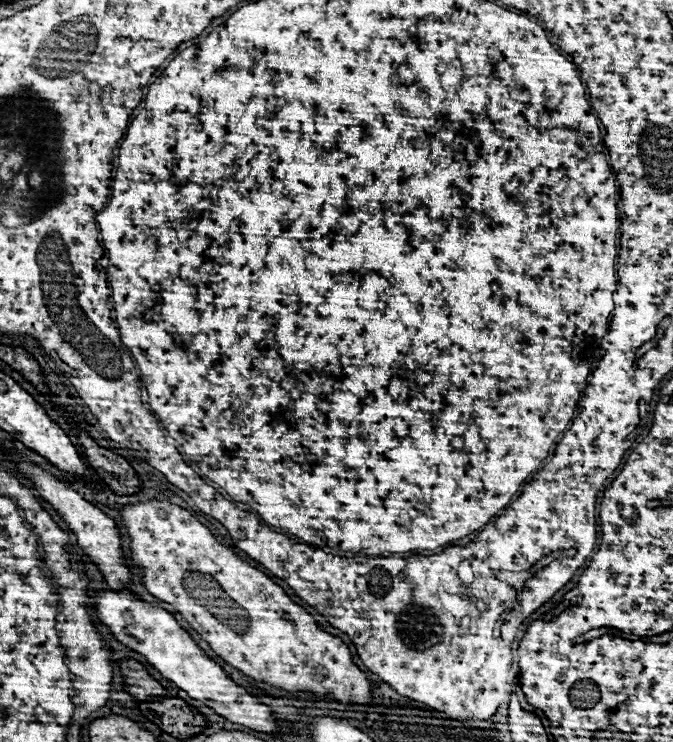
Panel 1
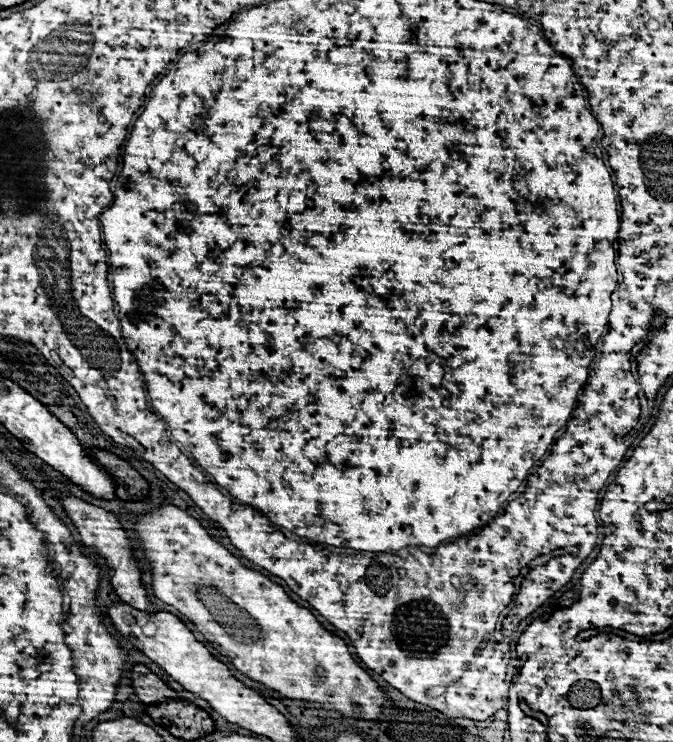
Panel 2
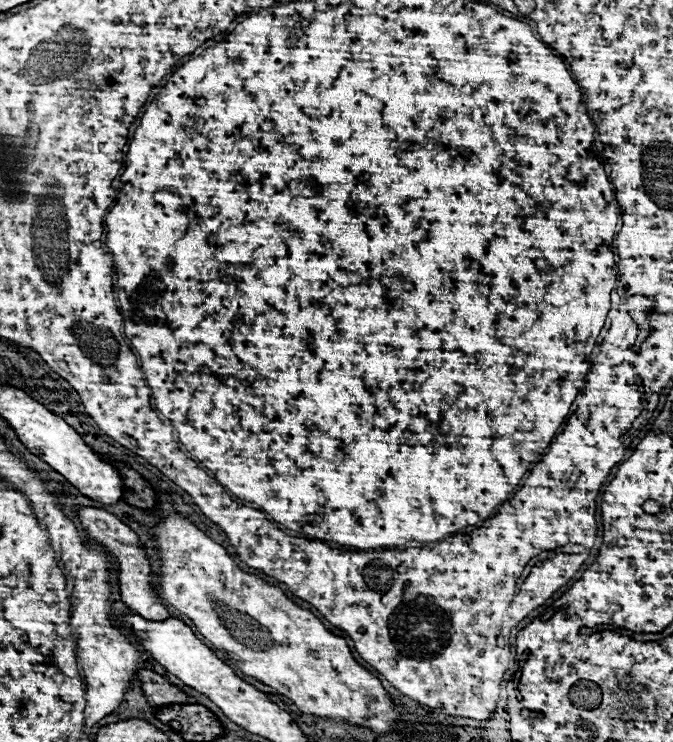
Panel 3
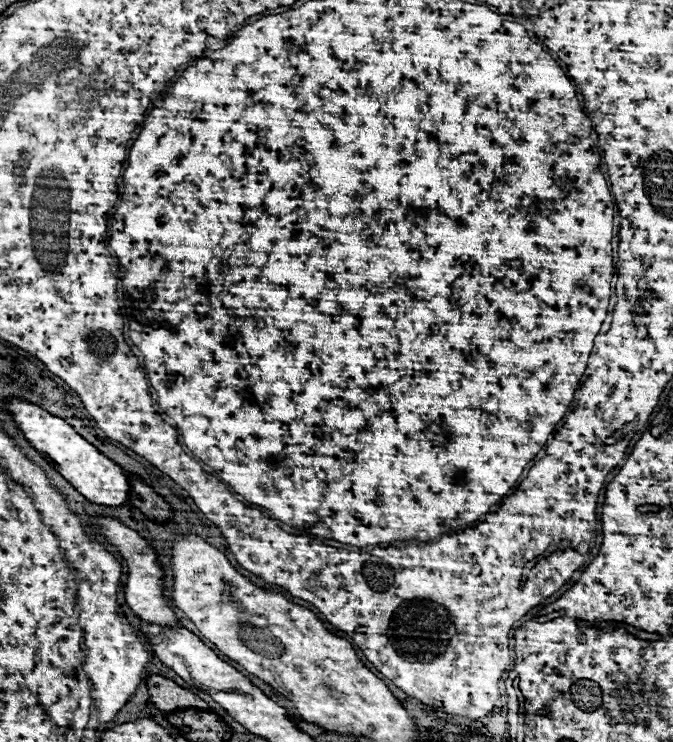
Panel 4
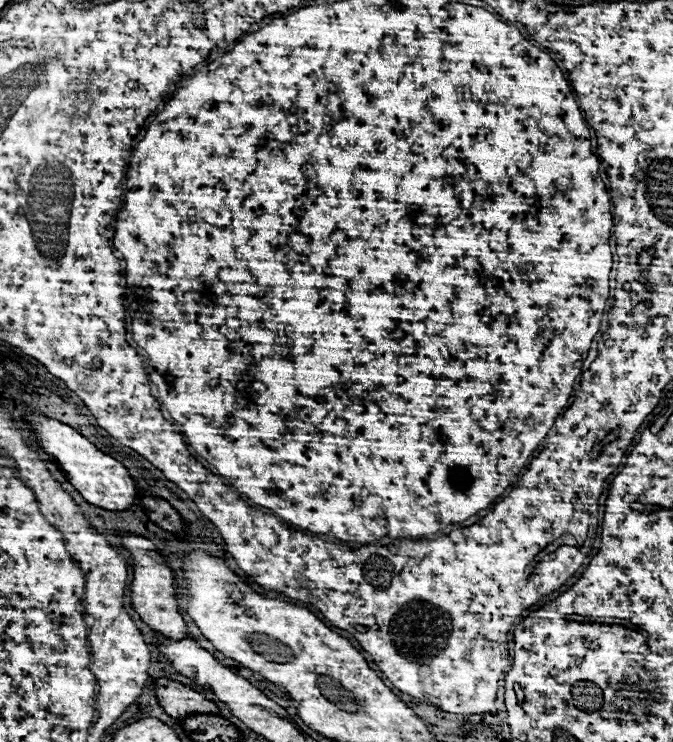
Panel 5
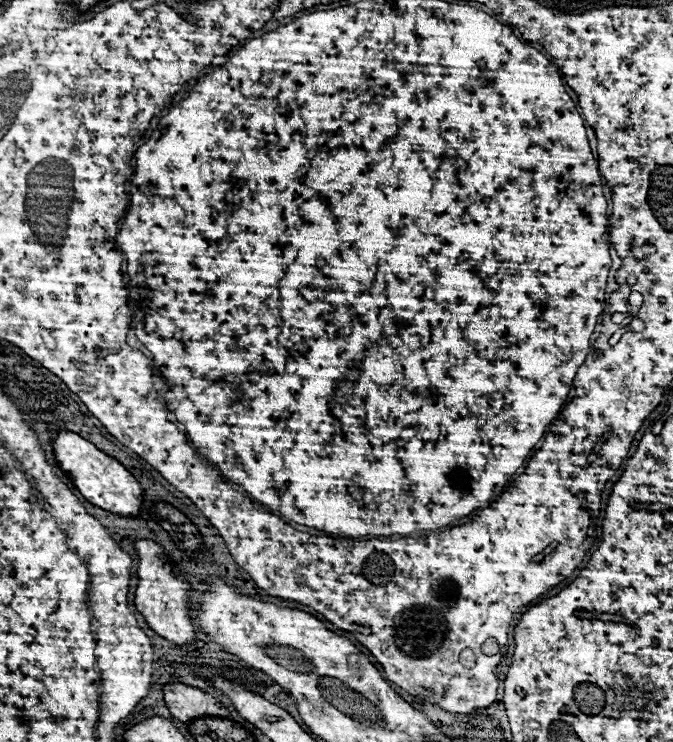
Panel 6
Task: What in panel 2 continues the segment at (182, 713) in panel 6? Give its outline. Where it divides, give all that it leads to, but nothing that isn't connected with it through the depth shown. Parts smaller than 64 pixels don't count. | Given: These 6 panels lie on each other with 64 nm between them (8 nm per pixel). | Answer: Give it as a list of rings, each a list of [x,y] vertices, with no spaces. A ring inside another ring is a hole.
[[[134,664],[130,668],[130,680],[136,696],[144,704],[156,704],[164,700],[176,700],[176,692],[170,690],[156,674],[152,674],[144,664]]]

